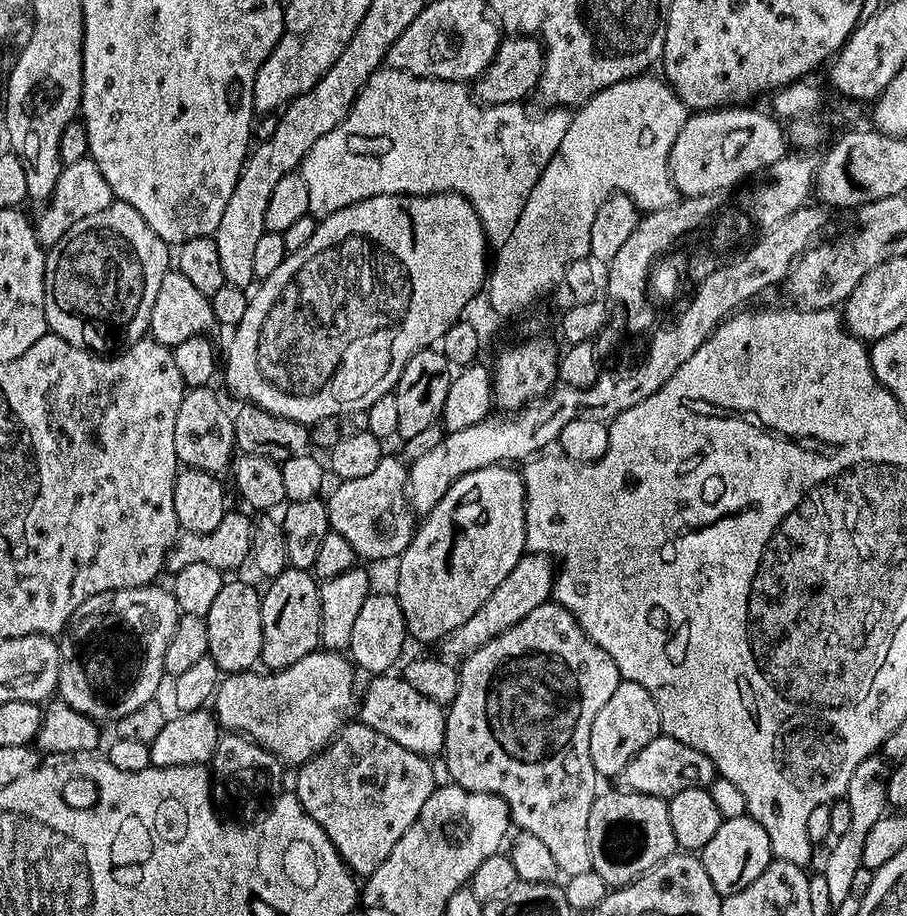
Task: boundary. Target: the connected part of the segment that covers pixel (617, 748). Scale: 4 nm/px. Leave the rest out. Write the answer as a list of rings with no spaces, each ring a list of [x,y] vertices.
[[[621,679],[618,690],[610,694],[610,699],[606,701],[606,706],[598,710],[598,715],[594,717],[594,726],[590,726],[590,762],[594,762],[594,770],[597,777],[612,776],[619,777],[621,770],[650,742],[655,736],[661,735],[660,715],[658,706],[654,706],[654,698],[638,682]]]

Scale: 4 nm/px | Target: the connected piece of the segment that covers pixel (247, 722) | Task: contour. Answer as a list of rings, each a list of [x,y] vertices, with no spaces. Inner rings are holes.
[[[331,650],[311,652],[306,654],[306,658],[298,658],[294,666],[286,666],[279,670],[249,670],[228,674],[221,679],[220,687],[216,690],[214,715],[221,729],[249,736],[251,740],[274,753],[285,765],[299,766],[307,762],[311,756],[317,756],[344,727],[351,717],[348,715],[351,712],[353,715],[354,705],[358,700],[356,676],[358,677],[358,672],[351,659]]]

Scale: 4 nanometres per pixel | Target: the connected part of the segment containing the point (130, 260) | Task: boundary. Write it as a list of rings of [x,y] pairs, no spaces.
[[[116,200],[110,206],[106,206],[106,210],[86,214],[86,218],[74,222],[74,226],[70,230],[66,230],[66,234],[62,234],[62,238],[58,238],[58,242],[54,242],[47,249],[48,257],[44,260],[44,268],[42,267],[44,313],[48,323],[48,332],[58,338],[66,338],[66,342],[70,342],[74,346],[89,349],[97,354],[119,354],[125,351],[126,346],[134,345],[139,340],[145,339],[146,333],[149,331],[150,314],[154,310],[154,298],[158,298],[158,286],[162,286],[162,278],[170,271],[170,252],[168,256],[168,251],[170,251],[168,241],[158,234],[154,234],[154,230],[150,230],[146,218],[142,218],[142,214],[138,214],[138,210],[134,210],[134,206],[121,200]]]

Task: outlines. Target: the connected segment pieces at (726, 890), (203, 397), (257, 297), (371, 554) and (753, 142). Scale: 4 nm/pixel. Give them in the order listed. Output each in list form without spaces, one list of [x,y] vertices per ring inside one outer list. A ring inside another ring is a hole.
[[[749,815],[721,820],[714,838],[710,838],[710,842],[706,842],[699,857],[704,864],[706,874],[710,874],[710,882],[714,882],[714,890],[721,898],[730,894],[738,894],[738,890],[746,890],[746,886],[750,886],[750,882],[754,882],[754,878],[758,878],[758,874],[762,874],[762,870],[766,870],[766,866],[774,859],[766,830],[762,830],[760,823]]]
[[[209,386],[185,391],[182,406],[178,406],[178,418],[174,422],[174,454],[183,467],[220,474],[223,468],[225,471],[231,465],[237,447],[233,413],[224,409],[214,389]]]
[[[431,192],[429,196],[399,196],[398,194],[382,194],[381,196],[375,196],[374,198],[366,198],[365,200],[359,200],[354,202],[350,206],[346,206],[342,210],[338,210],[334,214],[323,217],[317,223],[314,235],[310,237],[310,242],[306,242],[306,246],[302,246],[302,250],[297,252],[289,252],[284,257],[282,266],[278,266],[278,270],[274,270],[274,274],[270,274],[266,279],[259,281],[258,287],[260,289],[255,293],[251,293],[248,305],[246,306],[246,315],[242,318],[242,322],[238,322],[238,326],[231,333],[232,341],[228,344],[228,365],[223,365],[222,368],[222,380],[228,383],[228,388],[236,396],[241,396],[241,401],[256,404],[260,408],[264,408],[267,412],[273,412],[278,414],[282,418],[290,418],[296,420],[300,424],[313,425],[317,420],[322,418],[330,418],[334,414],[346,414],[347,412],[353,412],[354,410],[367,410],[371,404],[378,402],[378,398],[382,398],[382,394],[392,392],[396,387],[398,378],[402,374],[402,370],[406,366],[406,362],[410,362],[410,358],[414,358],[414,354],[418,354],[424,348],[433,347],[441,338],[446,334],[446,330],[451,324],[456,323],[465,315],[464,307],[475,298],[476,295],[481,295],[482,289],[486,284],[486,277],[490,271],[490,245],[488,239],[484,236],[484,227],[482,222],[478,218],[478,214],[474,210],[472,203],[460,196],[457,192]]]
[[[384,454],[373,472],[362,478],[339,481],[332,497],[327,497],[328,527],[354,546],[357,557],[368,562],[399,557],[410,546],[414,513],[408,506],[408,470],[409,465],[399,455]]]
[[[729,106],[714,108],[707,112],[693,111],[689,115],[687,122],[678,134],[678,138],[674,138],[674,146],[668,155],[668,173],[672,175],[672,188],[675,191],[680,191],[681,197],[711,196],[723,193],[723,188],[734,187],[733,189],[735,189],[741,182],[755,177],[761,170],[767,169],[785,156],[786,132],[785,129],[784,132],[780,129],[782,127],[781,121],[767,111],[765,111],[766,113],[759,112],[758,109],[752,107]]]

